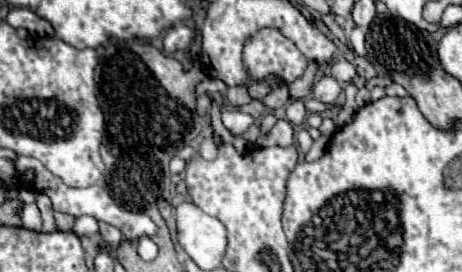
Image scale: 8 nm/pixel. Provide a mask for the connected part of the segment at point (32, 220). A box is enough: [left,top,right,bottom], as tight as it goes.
[22,204,42,230]

